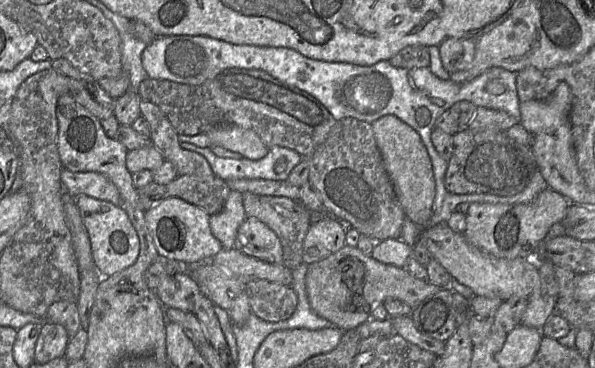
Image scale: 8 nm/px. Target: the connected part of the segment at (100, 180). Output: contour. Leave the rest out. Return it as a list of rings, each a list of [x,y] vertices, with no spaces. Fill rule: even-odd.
[[[61,170],[60,181],[64,190],[73,198],[87,195],[92,198],[122,206],[122,199],[117,187],[105,175],[97,172],[72,172]]]

